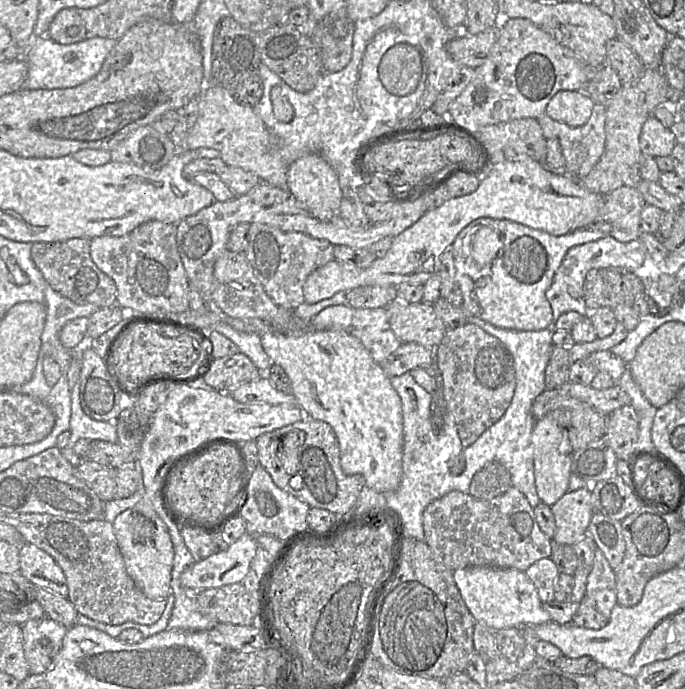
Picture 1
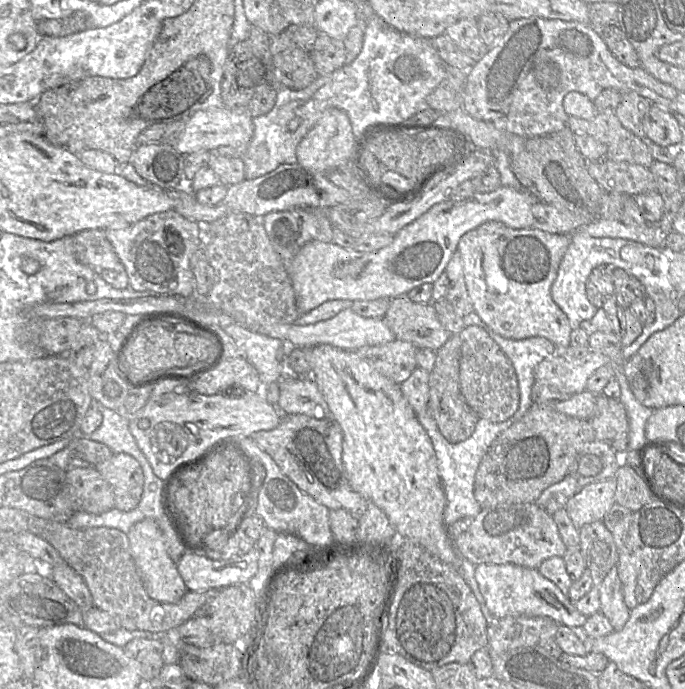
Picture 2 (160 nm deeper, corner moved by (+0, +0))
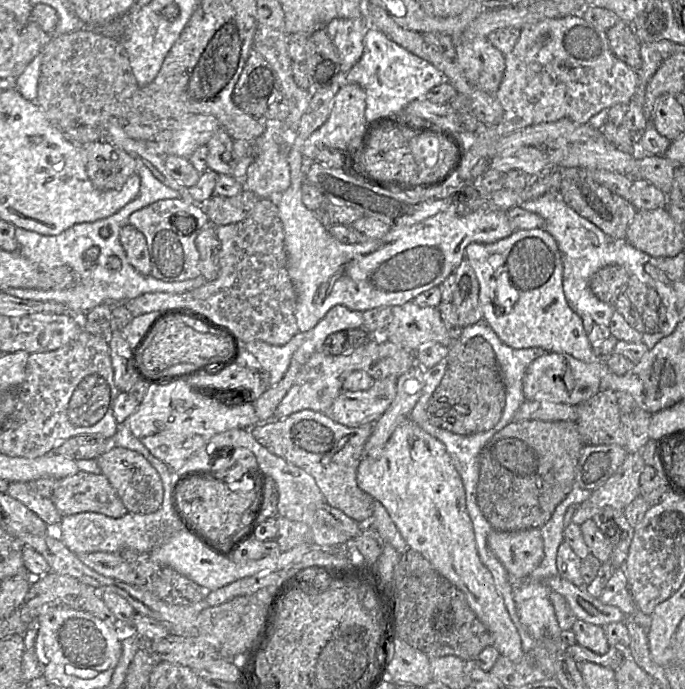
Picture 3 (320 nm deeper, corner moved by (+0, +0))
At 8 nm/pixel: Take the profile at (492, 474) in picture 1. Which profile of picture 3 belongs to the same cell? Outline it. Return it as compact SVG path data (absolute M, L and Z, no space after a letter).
M512 421L480 453L476 502L493 530L539 529L574 486L575 468L584 443L573 421Z

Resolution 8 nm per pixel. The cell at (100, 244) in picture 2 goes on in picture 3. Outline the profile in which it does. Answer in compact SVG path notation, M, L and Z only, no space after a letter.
M127 224L120 230L120 242L129 263L141 274L148 275L151 261L144 234Z

